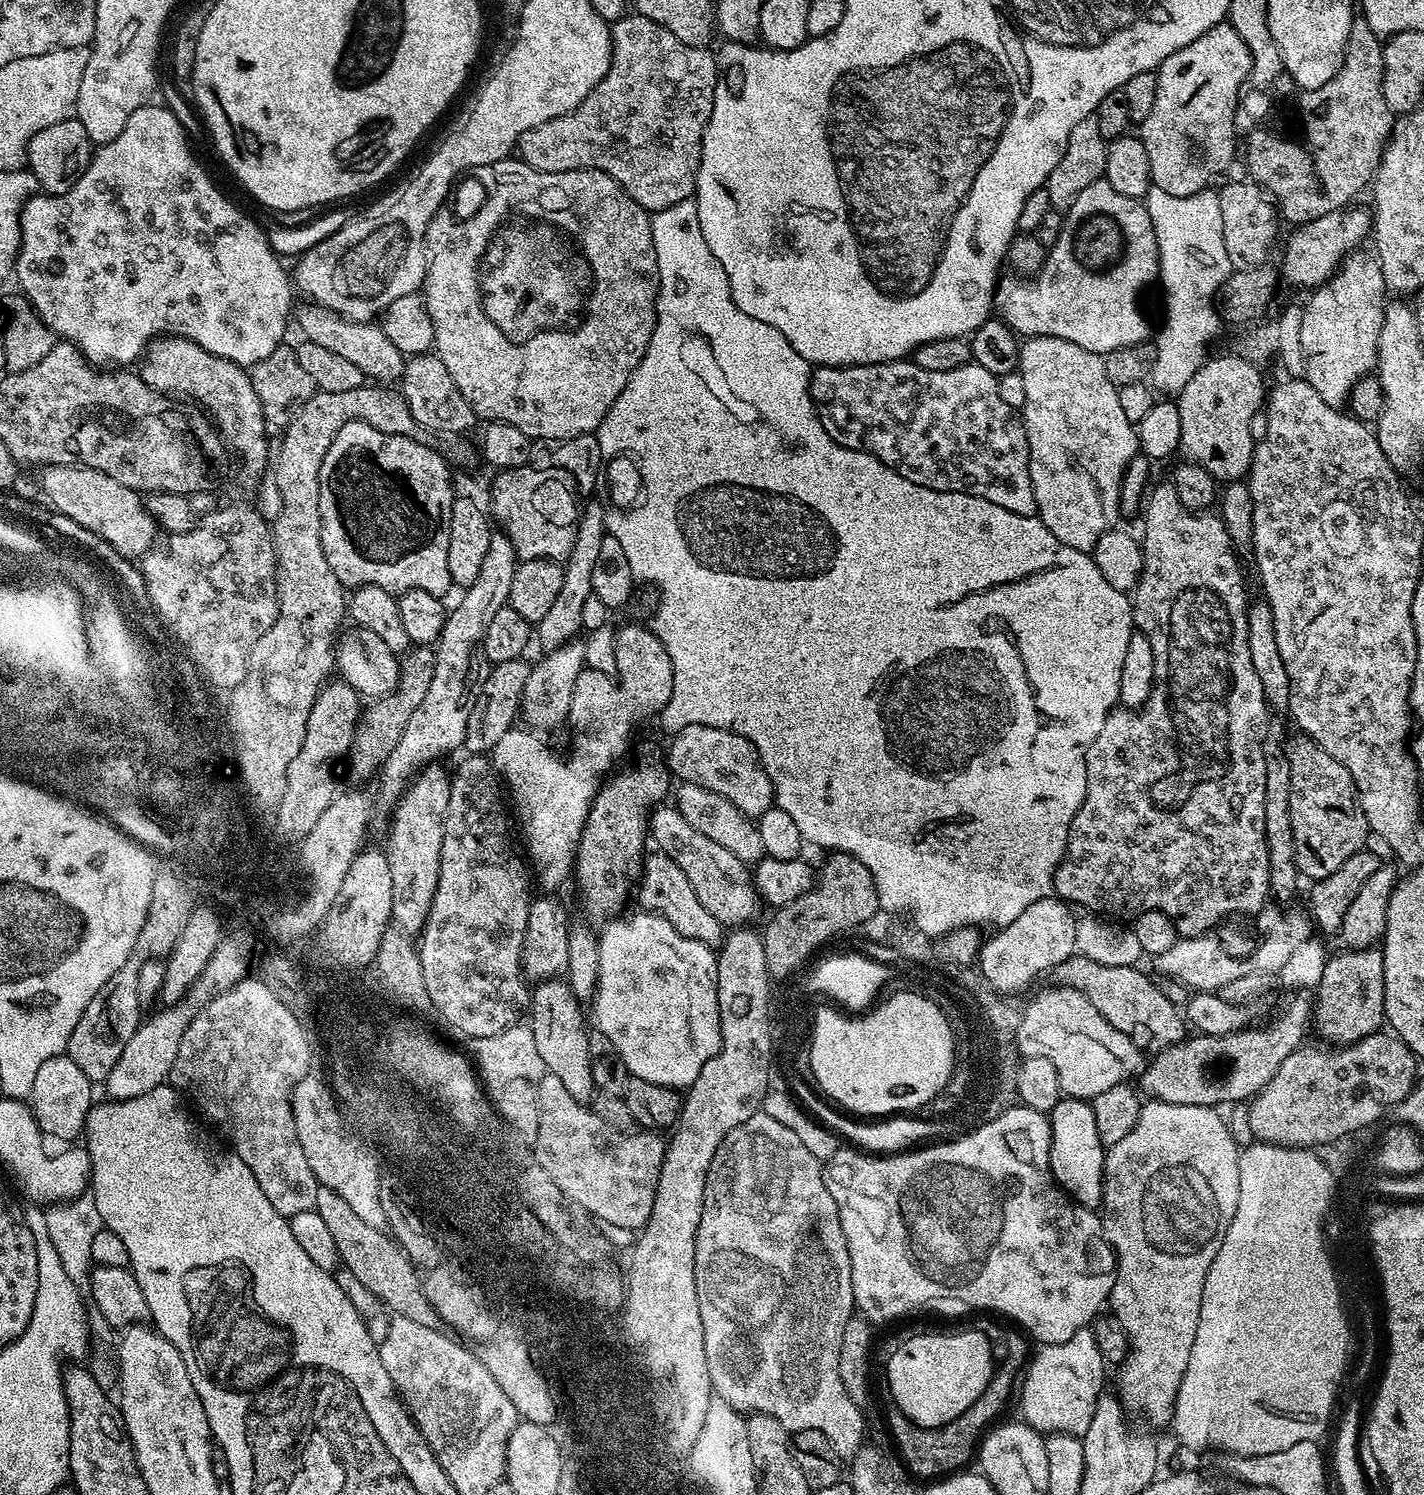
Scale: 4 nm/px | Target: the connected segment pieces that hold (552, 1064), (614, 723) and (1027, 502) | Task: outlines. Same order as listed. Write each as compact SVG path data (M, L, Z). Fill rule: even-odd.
M553 978L539 981L530 992L530 1027L538 1046L539 1057L545 1063L547 1075L558 1078L575 1100L588 1102L593 1099L592 1050L588 1046L589 1029L584 1028L580 1014L581 1003L576 999L567 979Z
M628 624L625 626L621 632L617 631L615 633L616 637L616 649L614 650L614 658L616 659L616 672L618 677L620 676L620 684L612 684L613 677L607 672L595 672L593 668L585 667L578 674L578 682L574 686L574 698L570 702L570 710L568 711L567 723L569 725L573 724L572 728L572 753L569 754L568 760L563 760L560 756L555 756L554 753L550 752L548 749L544 748L544 744L540 740L535 740L533 733L529 731L527 727L524 726L513 726L508 733L504 734L497 743L495 743L494 748L491 750L490 759L492 761L492 767L496 769L497 776L500 777L501 781L506 785L507 795L510 797L511 807L514 809L514 816L520 819L520 828L518 824L518 832L524 835L523 847L526 849L528 847L527 855L530 857L532 855L531 863L534 865L536 863L536 868L540 871L540 880L548 888L556 888L564 879L569 879L570 873L574 868L574 857L576 855L576 847L580 845L580 835L584 829L584 823L588 817L588 811L592 805L593 798L596 797L596 792L600 788L602 781L621 763L620 759L624 756L624 751L628 748L628 743L632 740L632 727L635 724L640 724L643 720L648 720L655 717L657 714L663 712L664 707L670 702L672 697L672 691L674 690L674 666L672 665L672 659L670 654L666 654L666 646L662 646L662 642L656 633L652 631L651 627L645 626L644 628L640 624Z
M908 358L881 364L850 366L849 368L817 367L812 372L812 381L808 389L812 395L818 418L822 422L826 434L830 434L830 438L834 438L834 442L838 442L850 450L871 452L889 470L902 474L902 478L906 478L918 486L926 486L930 490L939 492L965 492L971 496L986 498L986 502L994 502L994 506L1002 506L1002 510L1010 510L1014 514L1037 515L1034 486L1030 482L1030 446L1026 442L1024 422L1017 409L1006 406L1006 402L1002 402L1002 397L998 395L998 377L990 374L990 370L982 370L982 366L978 366L975 362L966 366L958 366L958 370L922 370L922 366L918 366Z

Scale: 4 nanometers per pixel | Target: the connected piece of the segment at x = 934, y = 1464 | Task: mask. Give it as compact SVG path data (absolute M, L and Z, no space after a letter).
M984 1320L978 1324L978 1331L986 1334L986 1338L990 1342L994 1371L992 1381L988 1383L986 1390L982 1390L982 1394L978 1394L978 1402L974 1402L974 1406L970 1406L970 1410L958 1414L958 1418L954 1418L949 1424L943 1424L941 1428L920 1428L910 1418L906 1418L906 1414L902 1414L898 1410L892 1410L888 1416L888 1428L892 1431L893 1438L896 1439L896 1448L900 1451L905 1466L916 1476L944 1478L949 1474L959 1473L967 1465L964 1463L971 1456L973 1459L977 1455L982 1437L989 1431L993 1421L997 1419L995 1416L1003 1410L1004 1403L1011 1396L1013 1399L1018 1377L1030 1356L1029 1341L1019 1331L1016 1333L1011 1332L1008 1328L999 1328L992 1320Z

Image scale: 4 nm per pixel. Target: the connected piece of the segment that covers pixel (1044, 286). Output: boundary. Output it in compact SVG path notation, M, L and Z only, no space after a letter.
M1101 178L1090 182L1064 212L1062 234L1058 234L1058 242L1048 249L1044 265L1035 276L1001 275L994 293L994 312L1017 337L1062 338L1074 342L1074 346L1082 346L1082 350L1107 354L1149 339L1148 320L1140 309L1140 295L1147 284L1157 283L1159 274L1160 255L1150 214L1140 200L1118 194L1108 180Z

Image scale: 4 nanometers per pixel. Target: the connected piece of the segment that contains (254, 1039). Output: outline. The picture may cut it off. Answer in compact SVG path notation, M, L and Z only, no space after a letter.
M245 978L196 1013L182 1034L182 1046L178 1046L178 1058L174 1058L170 1077L171 1087L185 1097L192 1096L205 1118L212 1124L220 1124L232 1143L229 1144L231 1151L250 1166L250 1174L258 1178L258 1186L262 1186L274 1210L289 1218L313 1211L321 1188L314 1170L310 1170L310 1162L306 1162L306 1154L302 1154L292 1113L292 1088L303 1078L301 1072L307 1062L308 1046L290 1010L265 991L259 978Z

